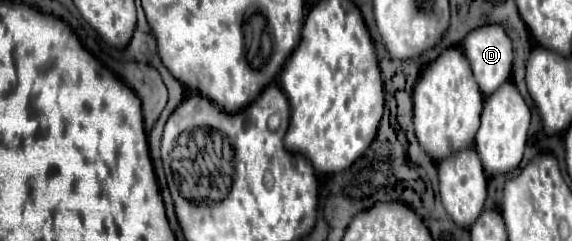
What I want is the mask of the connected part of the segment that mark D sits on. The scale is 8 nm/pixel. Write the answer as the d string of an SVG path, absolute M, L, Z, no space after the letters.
M486 24L474 28L462 44L470 60L474 78L484 96L492 94L502 82L510 78L512 70L512 42L502 26Z

